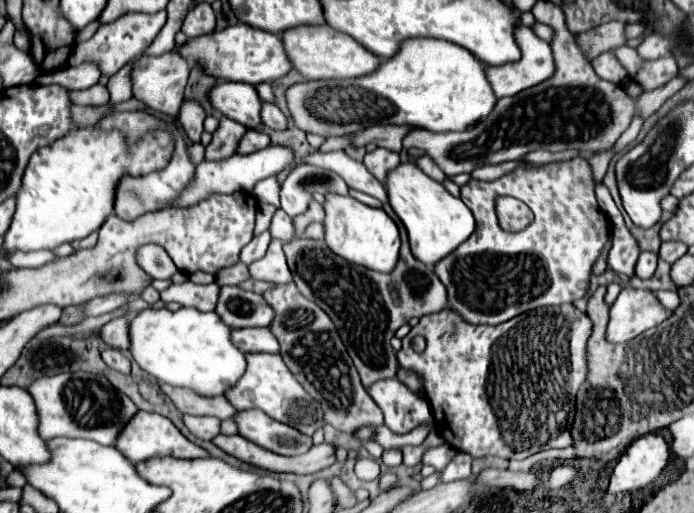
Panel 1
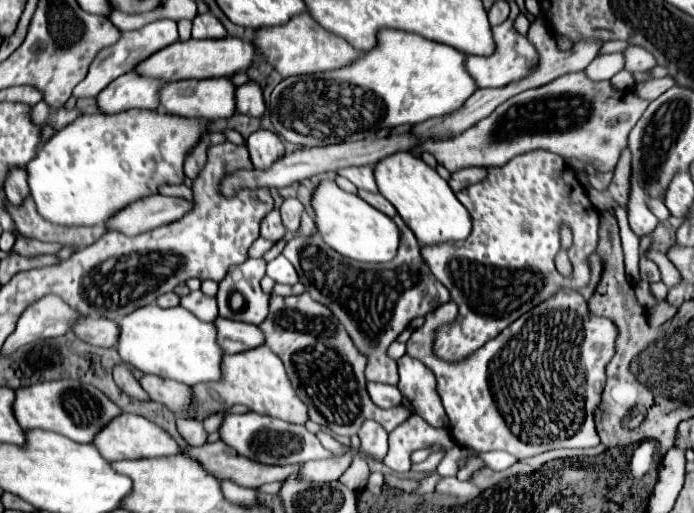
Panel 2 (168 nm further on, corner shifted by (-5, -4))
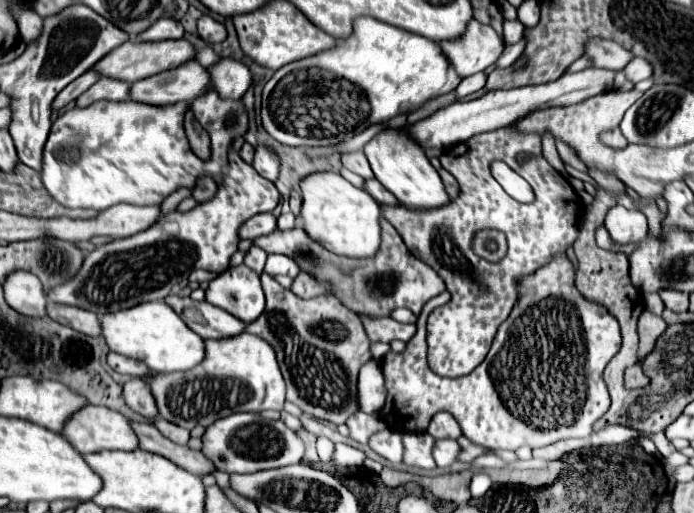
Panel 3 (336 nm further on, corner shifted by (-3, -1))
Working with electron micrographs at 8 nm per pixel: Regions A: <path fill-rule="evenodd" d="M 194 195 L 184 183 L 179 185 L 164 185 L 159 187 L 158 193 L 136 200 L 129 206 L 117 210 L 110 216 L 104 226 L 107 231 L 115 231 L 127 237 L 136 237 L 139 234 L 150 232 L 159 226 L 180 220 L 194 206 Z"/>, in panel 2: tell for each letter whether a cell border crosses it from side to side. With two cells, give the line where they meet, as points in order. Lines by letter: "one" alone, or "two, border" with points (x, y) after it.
A: two, border (158, 193), (175, 197), (192, 200)

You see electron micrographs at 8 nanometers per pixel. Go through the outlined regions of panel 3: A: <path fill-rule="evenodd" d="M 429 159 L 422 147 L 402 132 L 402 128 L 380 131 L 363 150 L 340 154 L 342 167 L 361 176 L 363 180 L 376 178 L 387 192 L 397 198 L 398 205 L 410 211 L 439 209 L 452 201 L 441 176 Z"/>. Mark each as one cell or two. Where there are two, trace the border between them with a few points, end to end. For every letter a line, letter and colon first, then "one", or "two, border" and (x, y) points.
A: two, border (363, 149), (368, 163), (374, 177)

